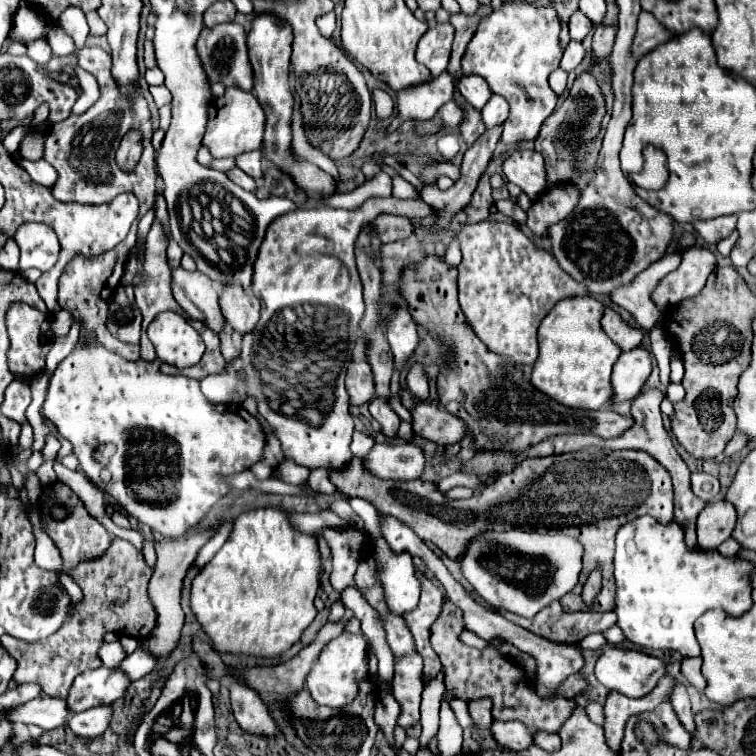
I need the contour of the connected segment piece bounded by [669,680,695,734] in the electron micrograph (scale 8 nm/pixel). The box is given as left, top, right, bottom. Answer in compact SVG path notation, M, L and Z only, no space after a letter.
M675 680L673 684L673 690L669 694L669 700L673 704L673 710L677 712L679 720L683 722L683 726L693 734L693 712L691 712L691 702L689 702L689 694L687 694L687 688L683 684L679 684L679 680Z

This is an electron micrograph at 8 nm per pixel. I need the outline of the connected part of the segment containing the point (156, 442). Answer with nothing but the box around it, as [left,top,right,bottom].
[41,342,267,538]

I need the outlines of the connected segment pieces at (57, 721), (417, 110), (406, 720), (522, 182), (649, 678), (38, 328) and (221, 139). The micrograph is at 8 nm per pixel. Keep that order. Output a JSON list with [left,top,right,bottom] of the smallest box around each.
[[1,696,67,730],[386,71,453,133],[363,582,423,730],[503,150,547,198],[595,648,665,698],[7,304,53,376],[203,88,265,158]]

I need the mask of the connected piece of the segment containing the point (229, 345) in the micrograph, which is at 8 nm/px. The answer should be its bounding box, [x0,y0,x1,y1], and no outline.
[219,324,239,362]

